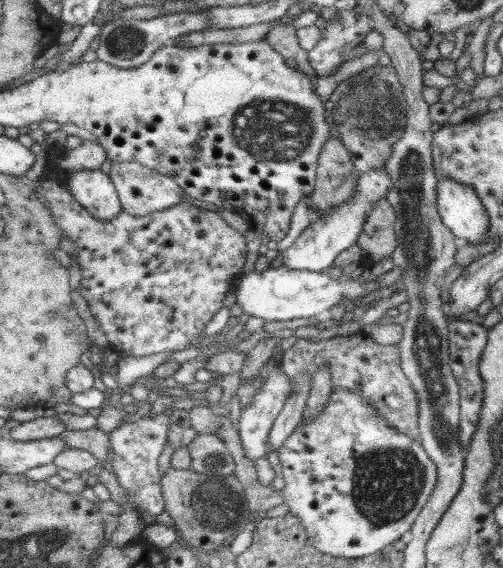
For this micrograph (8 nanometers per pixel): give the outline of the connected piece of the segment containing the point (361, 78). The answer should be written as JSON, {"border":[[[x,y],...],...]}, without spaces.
{"border":[[[377,63],[358,75],[348,76],[335,88],[326,106],[331,134],[350,152],[351,162],[359,175],[381,167],[393,155],[393,145],[401,139],[407,123],[407,106],[402,84],[391,65]]]}

